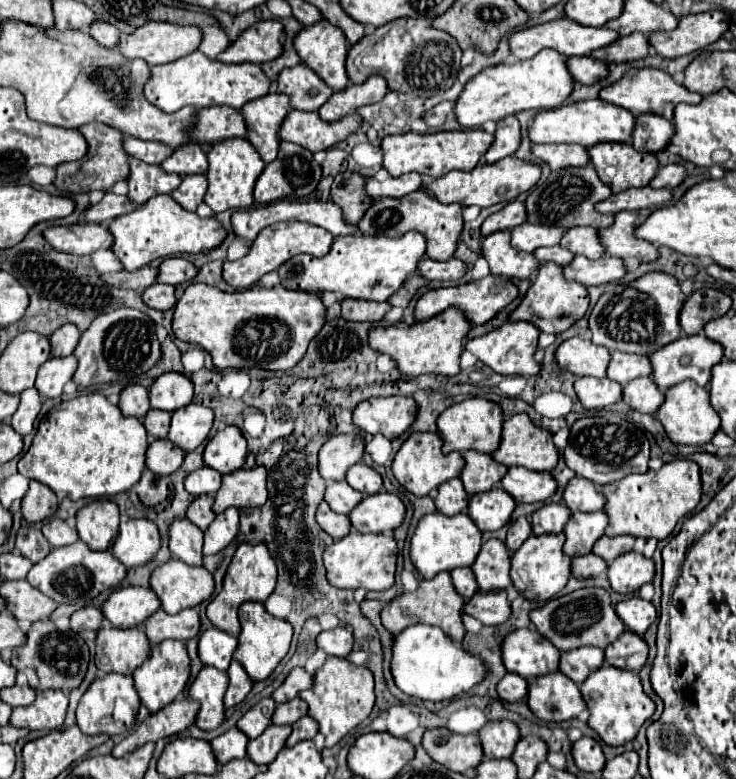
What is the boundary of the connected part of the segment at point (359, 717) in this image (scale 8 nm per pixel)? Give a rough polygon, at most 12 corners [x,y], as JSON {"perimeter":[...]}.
{"perimeter":[[328,657],[300,697],[334,747],[372,713],[366,667]]}

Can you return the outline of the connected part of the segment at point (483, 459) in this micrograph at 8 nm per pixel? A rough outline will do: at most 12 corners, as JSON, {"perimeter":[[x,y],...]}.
{"perimeter":[[466,451],[462,479],[468,495],[492,489],[508,467],[492,455]]}

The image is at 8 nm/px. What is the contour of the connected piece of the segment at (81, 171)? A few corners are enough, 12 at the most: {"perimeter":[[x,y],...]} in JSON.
{"perimeter":[[104,123],[78,129],[88,153],[56,167],[62,193],[108,191],[128,177],[122,133]]}

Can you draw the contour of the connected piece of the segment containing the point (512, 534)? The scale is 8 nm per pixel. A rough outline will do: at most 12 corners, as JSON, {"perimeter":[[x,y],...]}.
{"perimeter":[[518,517],[508,529],[506,547],[518,551],[532,535],[526,517]]}

